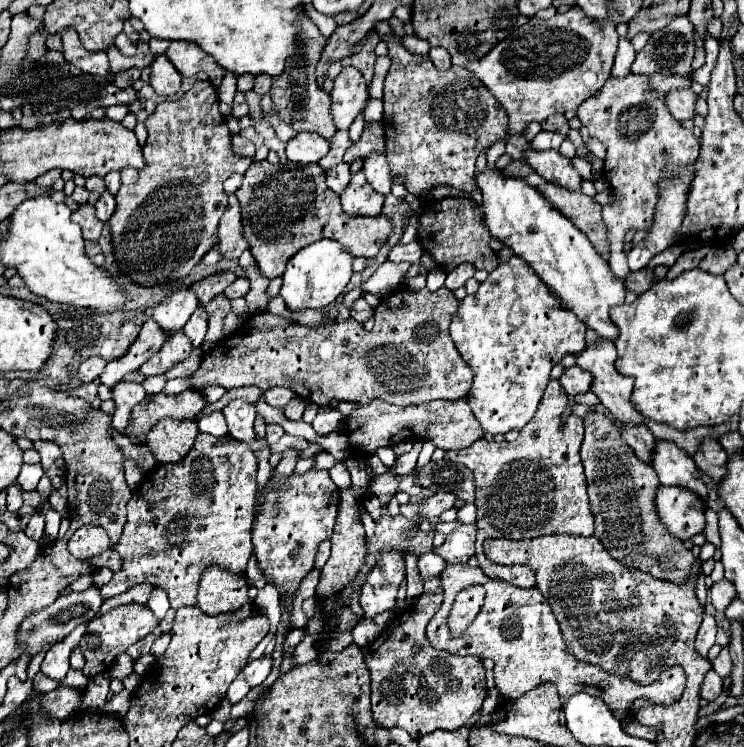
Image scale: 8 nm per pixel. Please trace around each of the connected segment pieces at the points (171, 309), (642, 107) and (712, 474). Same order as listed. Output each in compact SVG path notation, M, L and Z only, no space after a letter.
M177 290L175 294L171 294L169 298L165 298L163 302L159 302L159 306L153 312L153 320L159 324L159 328L171 336L173 332L179 332L189 316L197 310L197 298L191 290Z
M629 74L627 78L609 78L597 94L579 106L577 118L587 126L591 136L603 142L607 150L603 174L611 184L613 202L601 206L601 216L607 226L609 270L623 280L629 274L627 256L623 252L625 232L629 228L651 232L661 194L661 172L673 172L679 166L693 164L699 156L699 140L691 130L681 128L681 124L669 116L663 104L663 94L653 92L647 78L637 74Z
M705 438L701 442L701 446L697 448L695 456L693 456L697 468L707 474L709 478L713 478L715 482L719 478L723 478L725 474L725 464L727 464L727 452L723 450L723 446L717 440Z

